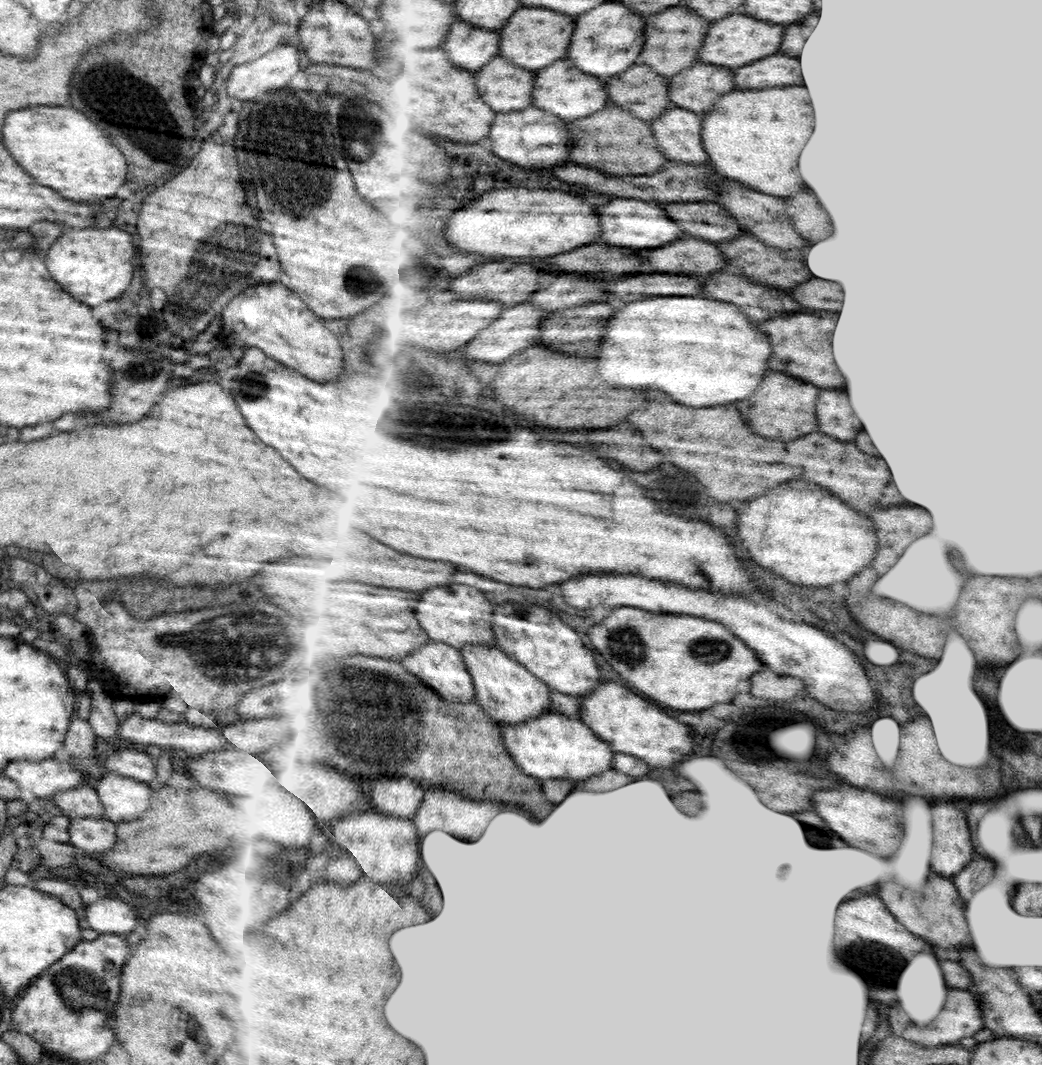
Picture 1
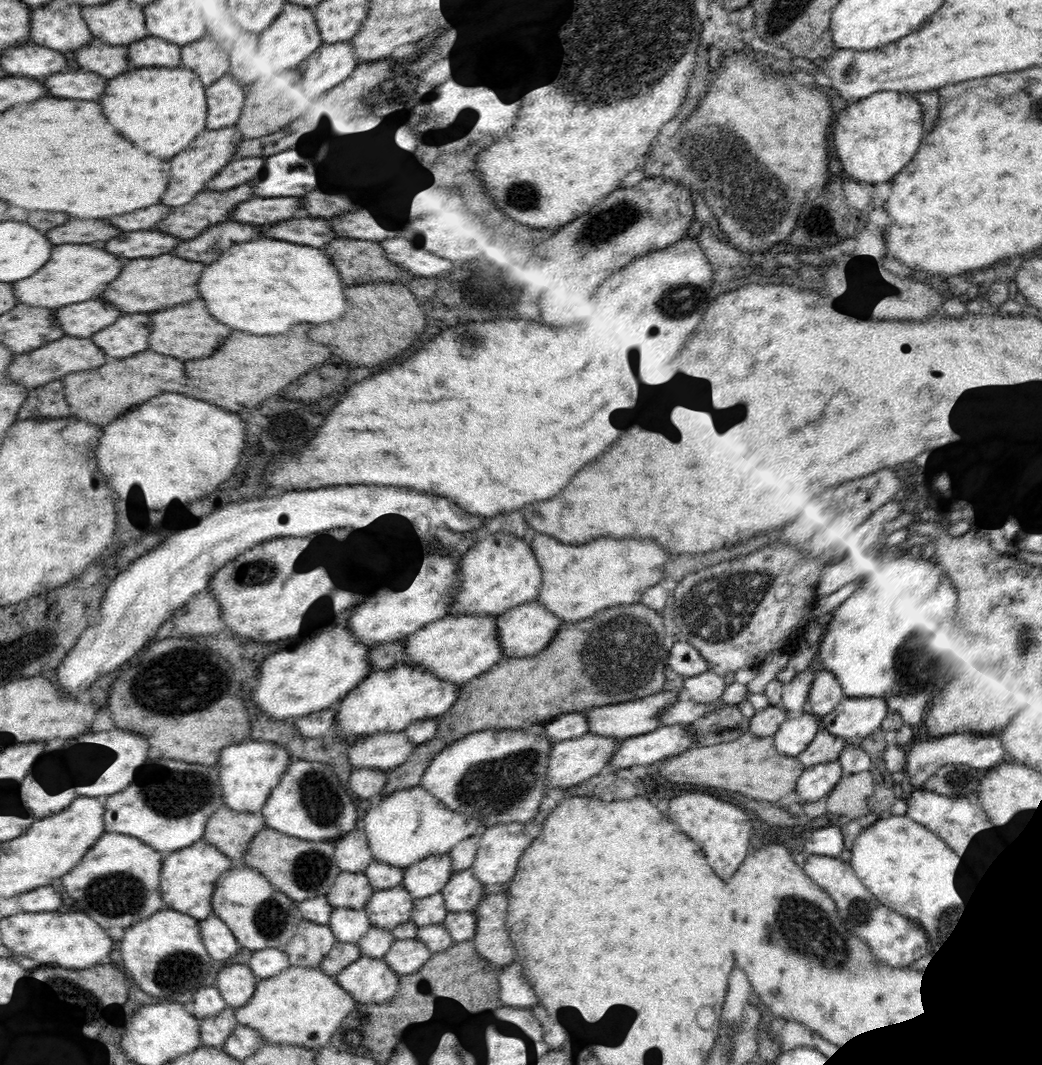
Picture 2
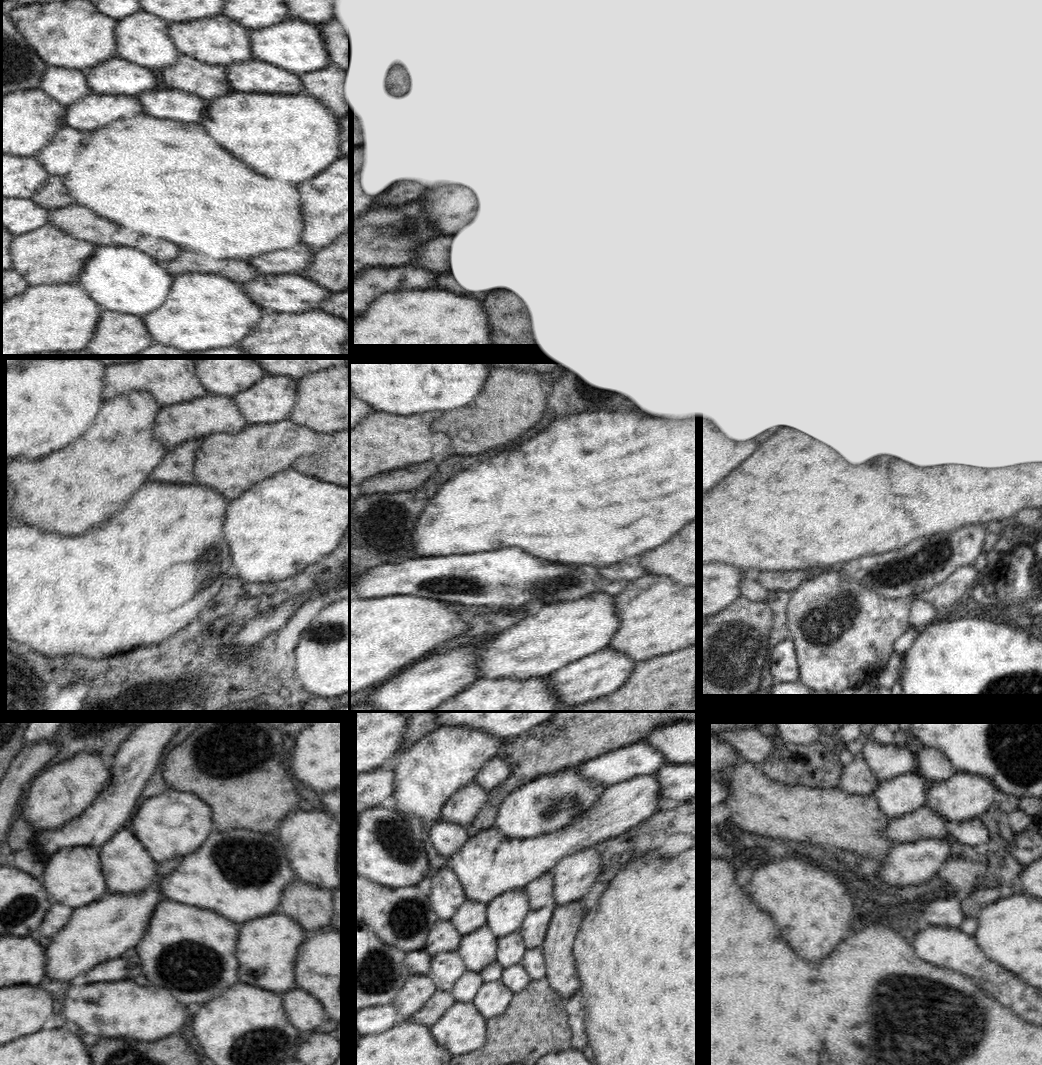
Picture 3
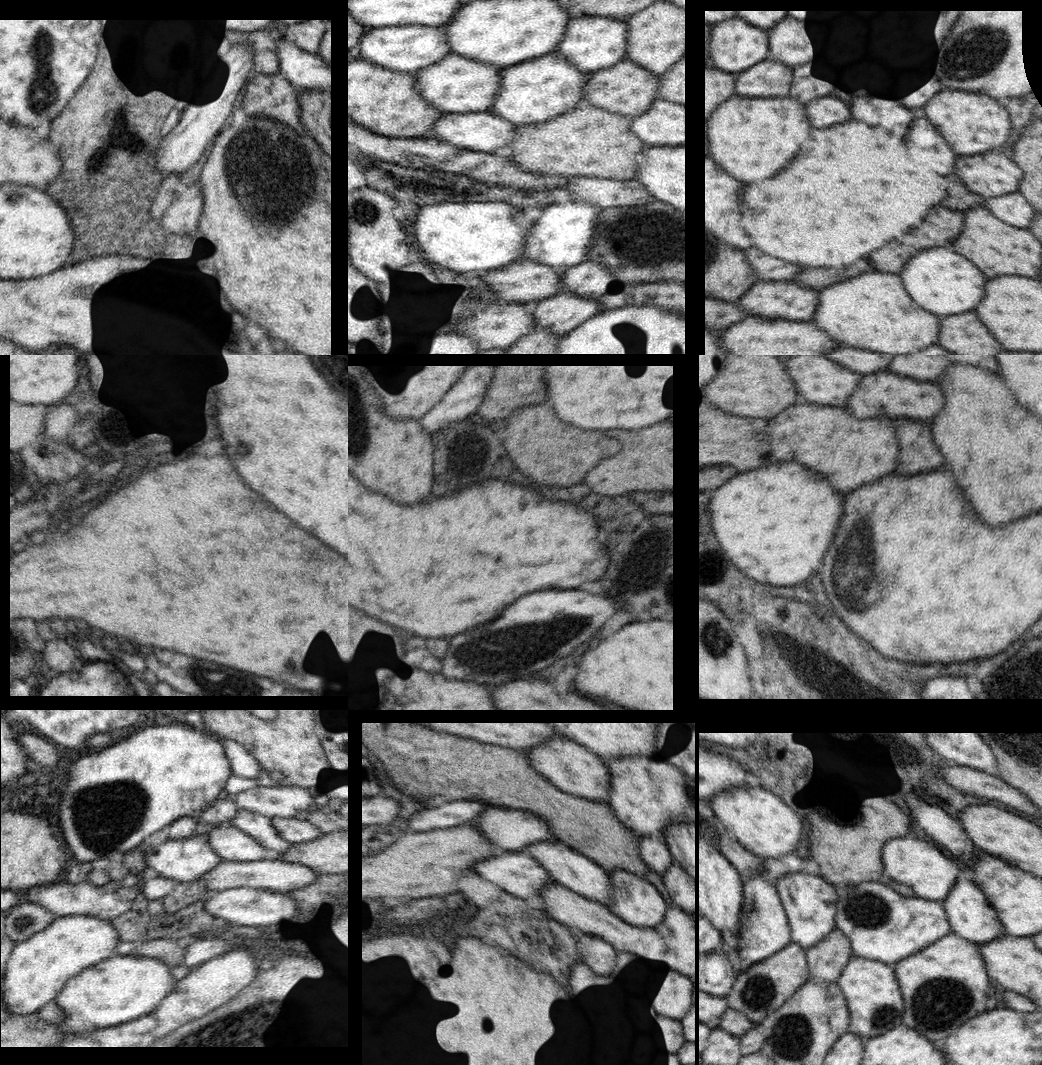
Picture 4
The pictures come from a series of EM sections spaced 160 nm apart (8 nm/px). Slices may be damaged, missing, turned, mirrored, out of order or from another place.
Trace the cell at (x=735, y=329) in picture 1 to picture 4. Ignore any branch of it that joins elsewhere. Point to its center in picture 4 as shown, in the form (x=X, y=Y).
(x=616, y=376)

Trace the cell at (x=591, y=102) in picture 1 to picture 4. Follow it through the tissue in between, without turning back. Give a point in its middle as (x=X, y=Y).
(x=536, y=90)

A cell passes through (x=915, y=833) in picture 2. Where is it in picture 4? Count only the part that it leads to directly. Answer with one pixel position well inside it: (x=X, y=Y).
(x=118, y=990)

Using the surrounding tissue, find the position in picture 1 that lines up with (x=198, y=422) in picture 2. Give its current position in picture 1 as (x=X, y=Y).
(x=757, y=510)

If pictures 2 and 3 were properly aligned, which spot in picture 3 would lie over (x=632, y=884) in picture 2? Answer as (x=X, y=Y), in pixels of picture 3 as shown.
(x=690, y=932)

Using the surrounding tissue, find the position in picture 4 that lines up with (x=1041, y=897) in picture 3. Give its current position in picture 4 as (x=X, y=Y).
(x=84, y=958)

